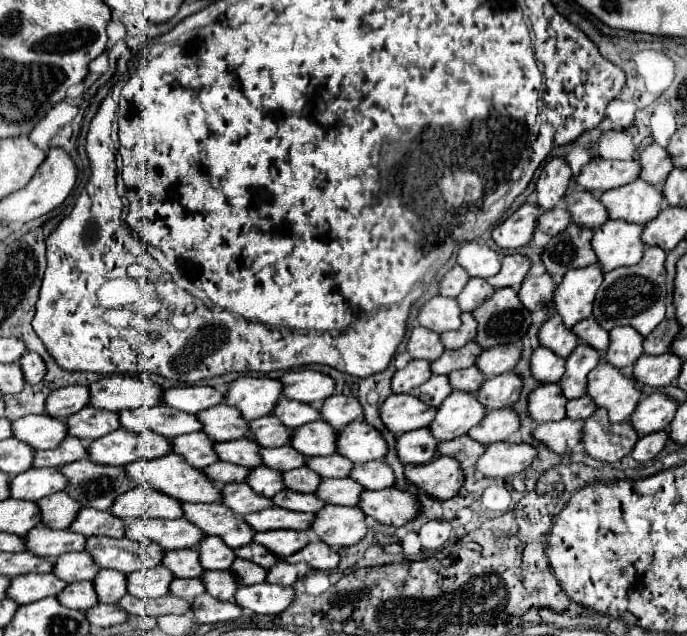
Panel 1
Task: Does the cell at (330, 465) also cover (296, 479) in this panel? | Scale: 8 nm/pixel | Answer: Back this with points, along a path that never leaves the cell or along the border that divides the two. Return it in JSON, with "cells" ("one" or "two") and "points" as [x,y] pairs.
{"cells":"two","points":[[306,465],[309,468],[311,468],[311,470],[314,470],[316,472],[316,475],[319,475],[322,479]]}

